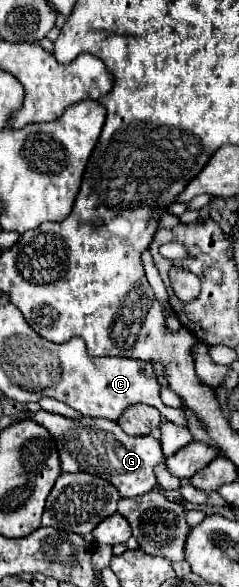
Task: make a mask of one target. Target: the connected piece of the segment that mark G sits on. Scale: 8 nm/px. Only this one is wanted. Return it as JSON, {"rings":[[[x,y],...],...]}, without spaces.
{"rings":[[[44,410],[30,414],[30,418],[42,424],[44,428],[48,428],[48,432],[56,436],[64,472],[98,474],[110,480],[118,488],[118,492],[122,492],[122,496],[126,498],[134,498],[150,492],[156,486],[154,468],[158,464],[166,464],[166,456],[162,452],[160,440],[152,436],[128,436],[126,432],[122,432],[122,428],[116,422],[92,420],[92,418],[70,420]]]}

